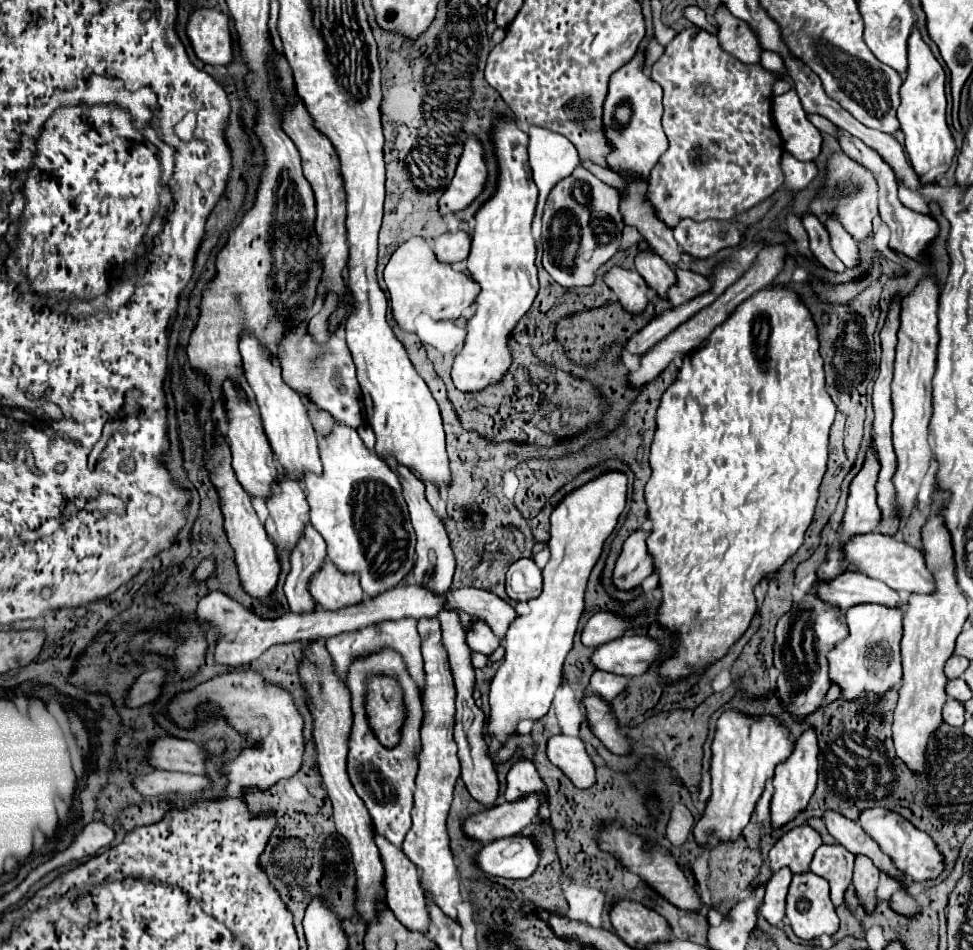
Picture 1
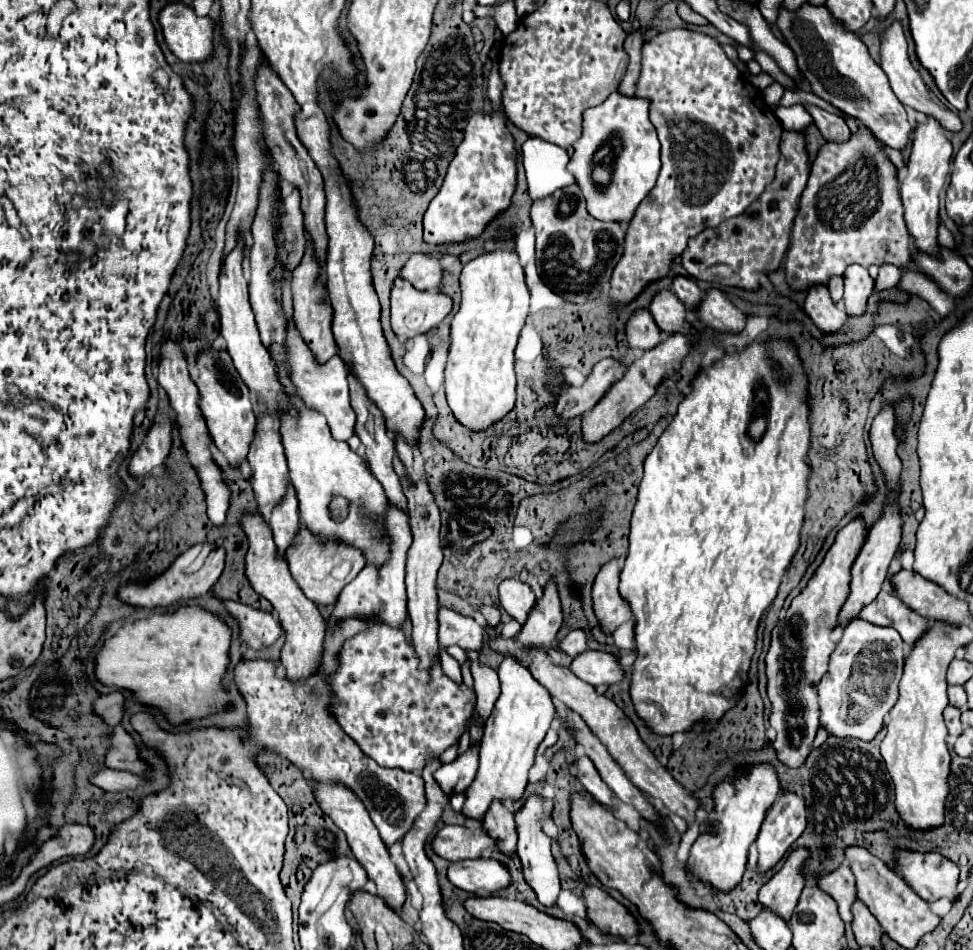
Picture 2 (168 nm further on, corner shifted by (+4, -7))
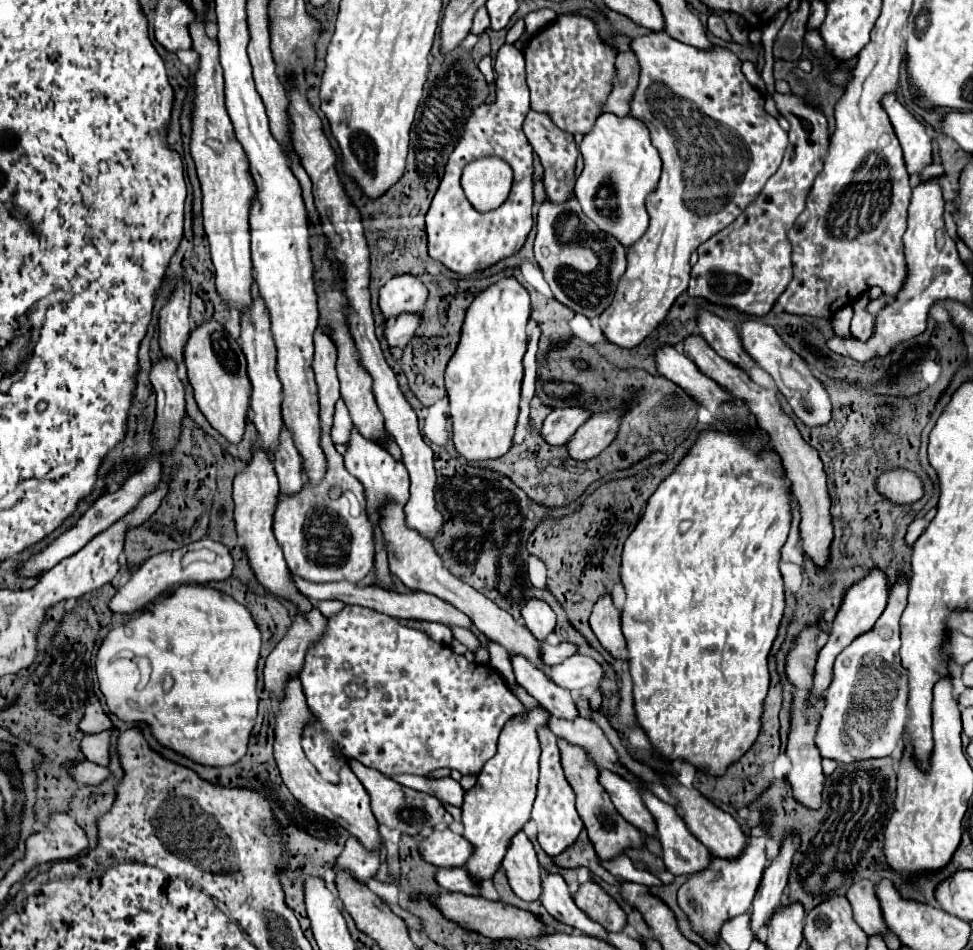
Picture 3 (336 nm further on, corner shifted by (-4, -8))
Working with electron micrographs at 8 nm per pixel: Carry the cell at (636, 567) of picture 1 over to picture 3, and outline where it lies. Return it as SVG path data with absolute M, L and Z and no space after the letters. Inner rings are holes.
M602 597L590 615L590 625L594 635L598 637L600 645L614 657L614 659L626 659L626 639L620 629L620 613L612 603L612 597Z

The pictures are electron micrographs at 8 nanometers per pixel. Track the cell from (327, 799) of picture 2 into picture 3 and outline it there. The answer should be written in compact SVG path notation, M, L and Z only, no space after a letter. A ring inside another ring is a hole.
M292 675L286 685L284 685L284 699L278 705L278 713L276 713L276 725L274 725L274 759L276 765L280 769L282 781L286 783L286 787L290 789L290 793L310 811L338 823L340 827L344 827L346 831L350 831L354 837L358 837L358 841L366 847L366 849L374 849L382 839L380 839L380 831L378 831L378 823L376 817L372 815L370 809L370 799L366 789L362 787L362 783L356 779L356 775L352 773L352 769L348 765L342 767L340 771L340 783L328 783L318 771L316 767L306 759L302 747L300 747L300 735L304 731L304 725L312 719L312 713L304 701L304 693L300 687L300 679L296 675Z

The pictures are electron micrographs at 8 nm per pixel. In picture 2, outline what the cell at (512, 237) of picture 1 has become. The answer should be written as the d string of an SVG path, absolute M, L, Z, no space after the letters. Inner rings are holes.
M498 228L494 242L500 248L470 260L460 274L462 302L452 320L452 344L446 362L448 406L456 420L470 430L486 430L514 406L514 348L530 308L530 292L516 252L514 228Z

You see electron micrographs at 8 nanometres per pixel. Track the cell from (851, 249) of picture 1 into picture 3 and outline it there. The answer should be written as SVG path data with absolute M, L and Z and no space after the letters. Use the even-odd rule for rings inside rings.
M860 295L854 301L854 317L852 317L850 331L852 331L852 337L858 341L866 341L874 331L874 317L866 311L866 305L868 305L866 295Z

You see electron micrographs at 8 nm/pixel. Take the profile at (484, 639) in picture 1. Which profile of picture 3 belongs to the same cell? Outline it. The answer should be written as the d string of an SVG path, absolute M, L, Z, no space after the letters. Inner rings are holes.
M292 575L292 579L296 579L296 587L300 587L302 595L308 595L308 599L312 601L322 601L322 599L338 599L346 605L362 605L368 609L374 609L378 613L390 615L390 617L398 617L398 619L420 619L420 621L436 621L436 623L444 623L444 625L460 625L460 627L470 627L470 619L460 613L456 607L444 603L442 599L436 599L434 595L428 593L396 593L396 591L388 591L382 587L362 587L362 585L354 585L354 583L344 583L344 581L336 581L336 583L310 583L306 579L298 579L298 575Z

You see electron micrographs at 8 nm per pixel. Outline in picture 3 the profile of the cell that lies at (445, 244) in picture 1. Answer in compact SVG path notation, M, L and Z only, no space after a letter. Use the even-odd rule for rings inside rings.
M400 275L390 279L378 297L380 311L386 321L396 319L402 313L420 313L426 305L428 289L414 275Z

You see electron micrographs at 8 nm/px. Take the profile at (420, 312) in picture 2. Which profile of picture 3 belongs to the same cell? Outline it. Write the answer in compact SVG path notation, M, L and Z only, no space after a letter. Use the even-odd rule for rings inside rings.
M404 313L394 323L386 323L384 337L386 337L386 341L388 341L390 347L404 349L406 343L414 337L414 333L416 333L418 327L420 327L420 315Z

